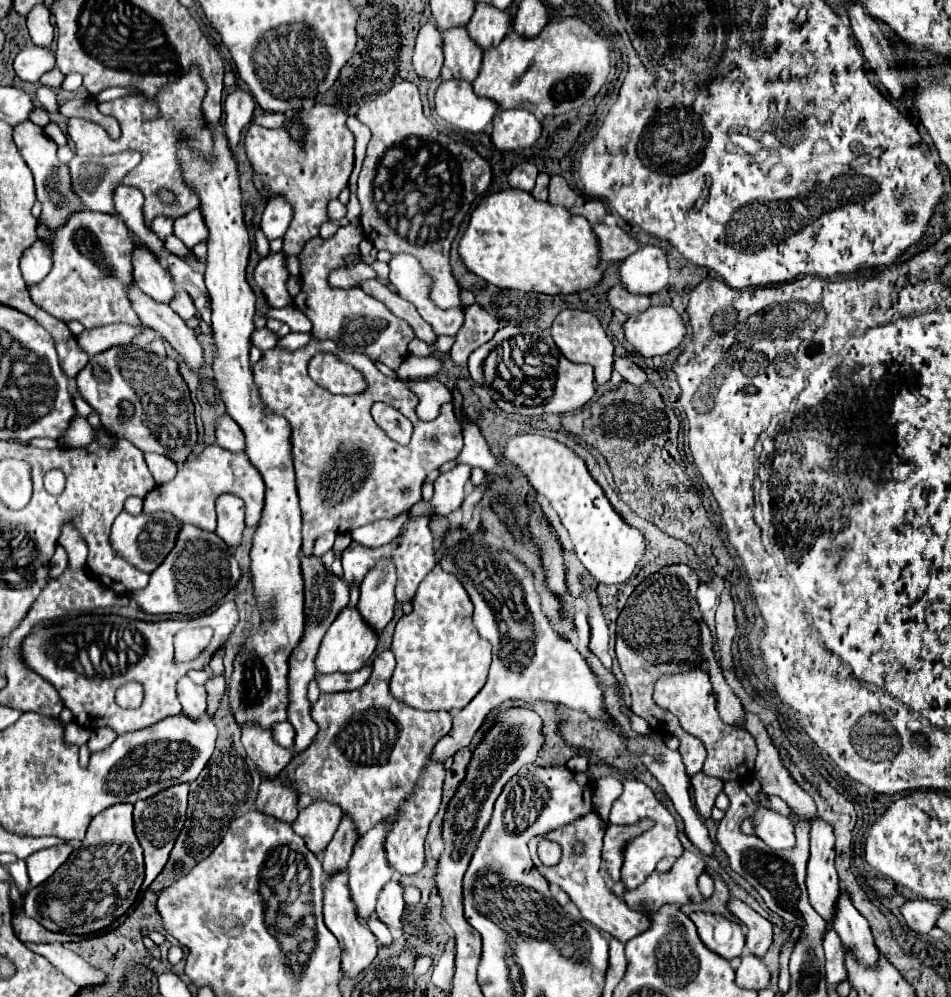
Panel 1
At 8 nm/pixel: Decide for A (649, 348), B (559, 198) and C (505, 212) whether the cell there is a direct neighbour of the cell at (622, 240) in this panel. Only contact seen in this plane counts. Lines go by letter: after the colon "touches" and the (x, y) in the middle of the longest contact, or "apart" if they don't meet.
A: apart
B: apart
C: touches (598, 243)

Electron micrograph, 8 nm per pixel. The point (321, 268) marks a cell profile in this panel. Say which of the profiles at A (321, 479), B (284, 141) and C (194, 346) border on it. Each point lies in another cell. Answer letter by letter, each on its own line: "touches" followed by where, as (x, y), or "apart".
A: touches (329, 339)
B: touches (306, 243)
C: apart

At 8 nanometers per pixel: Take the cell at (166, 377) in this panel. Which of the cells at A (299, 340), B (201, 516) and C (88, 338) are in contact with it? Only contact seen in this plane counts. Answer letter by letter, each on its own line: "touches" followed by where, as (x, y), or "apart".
A: apart
B: touches (185, 460)
C: touches (109, 348)

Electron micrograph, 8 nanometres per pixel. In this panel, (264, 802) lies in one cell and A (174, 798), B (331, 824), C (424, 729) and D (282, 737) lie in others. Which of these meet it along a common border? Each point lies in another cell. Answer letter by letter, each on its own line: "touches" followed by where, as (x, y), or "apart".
A: apart
B: touches (296, 817)
C: touches (294, 788)
D: apart

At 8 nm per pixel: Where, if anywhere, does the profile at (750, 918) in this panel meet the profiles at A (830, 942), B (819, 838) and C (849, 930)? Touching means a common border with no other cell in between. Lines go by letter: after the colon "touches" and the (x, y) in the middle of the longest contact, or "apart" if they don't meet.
A: apart
B: apart
C: apart

